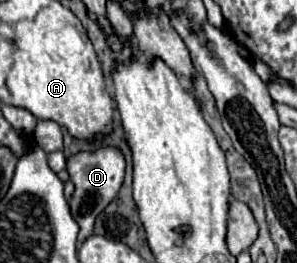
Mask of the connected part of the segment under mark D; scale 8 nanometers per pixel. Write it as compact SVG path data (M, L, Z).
M99 147L95 153L77 153L71 159L67 159L67 171L71 175L71 181L75 183L75 193L69 199L69 205L73 219L79 223L79 243L83 243L87 237L93 235L93 225L97 215L117 195L125 175L125 159L113 147Z

